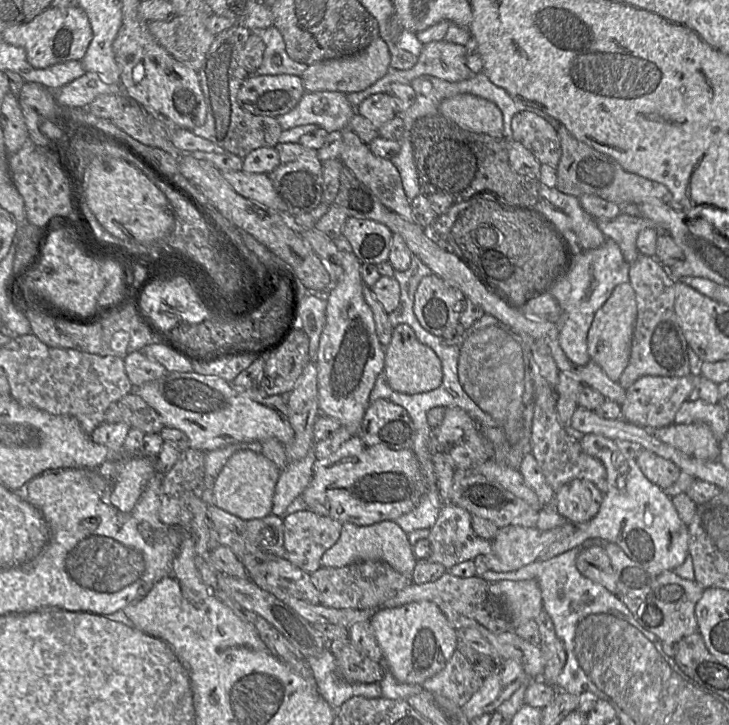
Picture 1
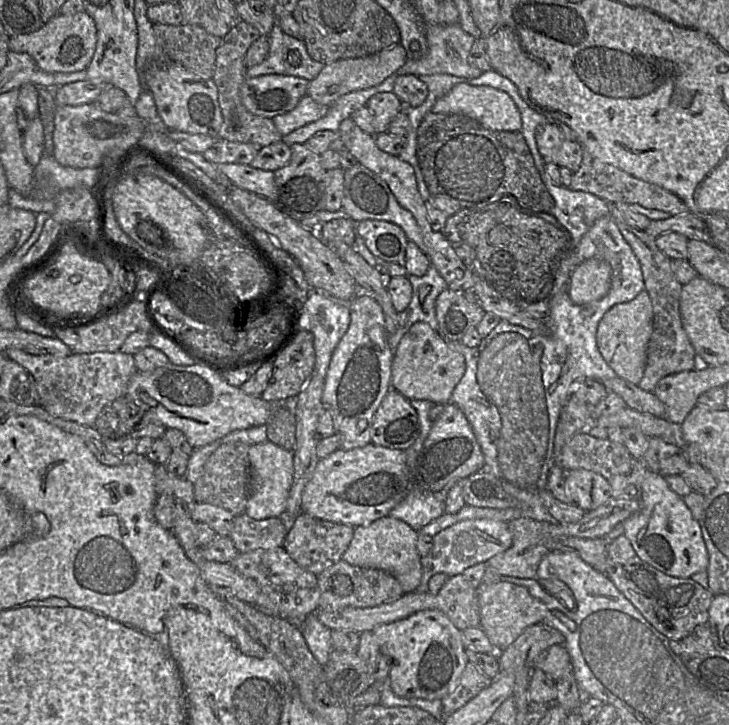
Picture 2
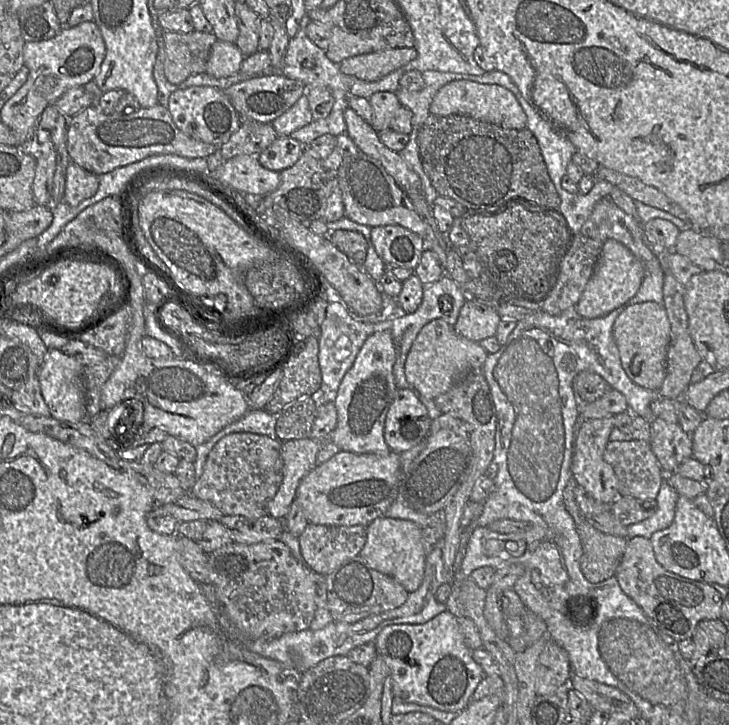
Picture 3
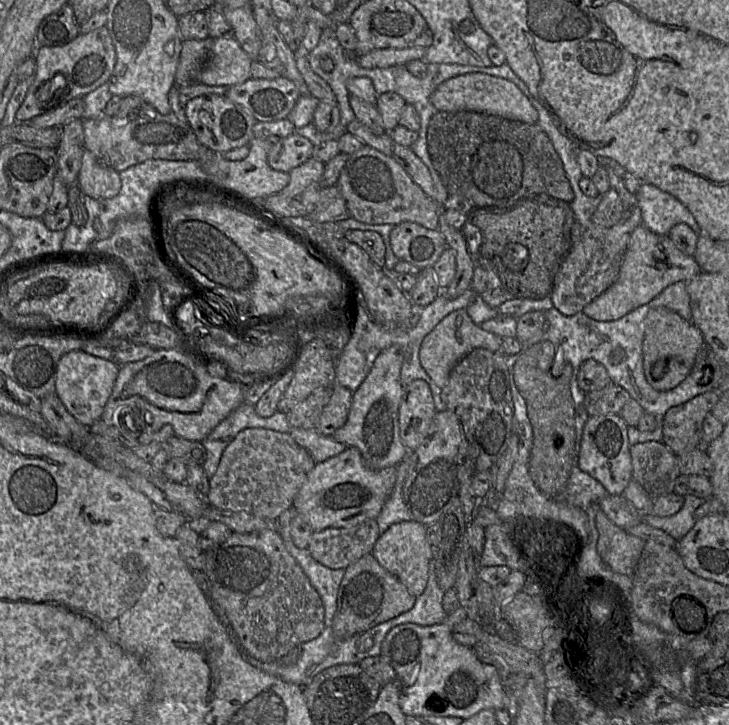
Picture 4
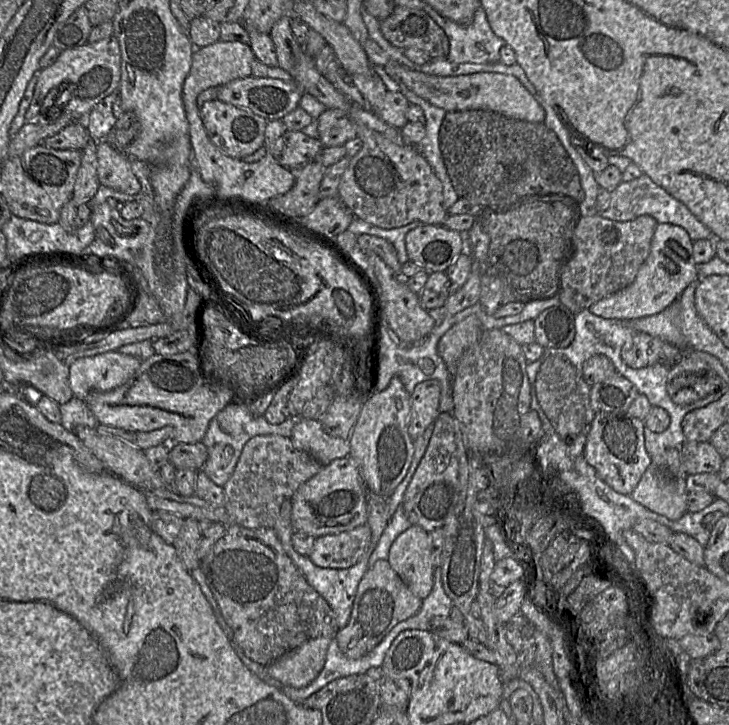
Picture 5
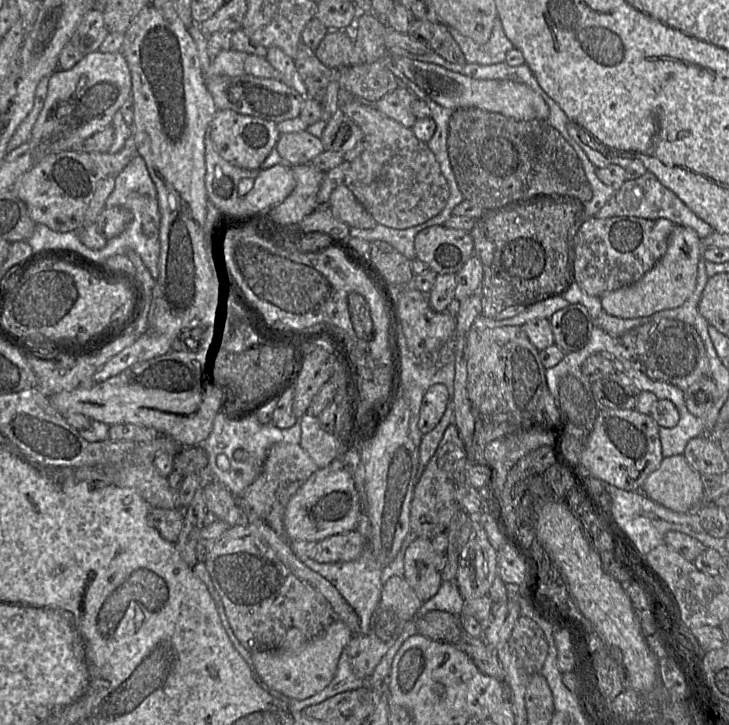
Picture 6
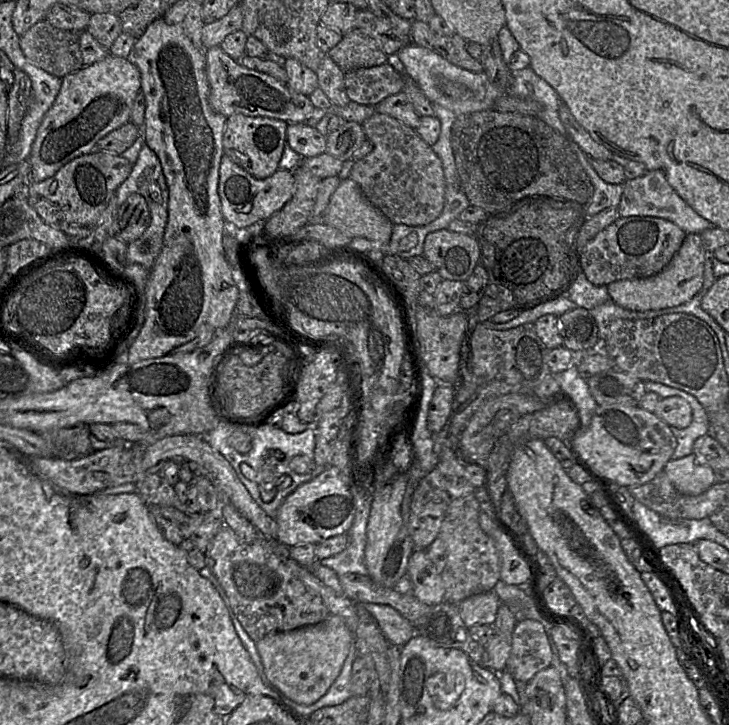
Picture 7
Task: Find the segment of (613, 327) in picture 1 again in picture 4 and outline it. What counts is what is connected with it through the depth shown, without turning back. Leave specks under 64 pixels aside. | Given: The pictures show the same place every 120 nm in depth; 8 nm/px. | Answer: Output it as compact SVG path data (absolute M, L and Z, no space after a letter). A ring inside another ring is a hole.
M664 308L651 309L644 320L643 370L647 382L657 391L677 387L691 373L698 353L705 349L701 332L691 322Z

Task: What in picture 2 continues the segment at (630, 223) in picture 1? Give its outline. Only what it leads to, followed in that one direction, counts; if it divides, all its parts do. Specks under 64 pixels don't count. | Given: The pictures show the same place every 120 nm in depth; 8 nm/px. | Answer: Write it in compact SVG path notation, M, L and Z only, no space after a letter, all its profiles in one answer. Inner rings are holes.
M692 212L672 215L666 219L651 220L644 231L654 237L667 232L675 232L686 236L688 239L711 241L711 235L704 221Z

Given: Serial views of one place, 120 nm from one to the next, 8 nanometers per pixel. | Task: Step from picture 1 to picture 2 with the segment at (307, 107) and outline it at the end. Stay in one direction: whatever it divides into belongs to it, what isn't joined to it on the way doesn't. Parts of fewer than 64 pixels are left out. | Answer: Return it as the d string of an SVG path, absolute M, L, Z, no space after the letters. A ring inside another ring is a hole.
M303 96L294 109L272 118L281 136L288 135L294 130L317 121L328 111L329 106L316 103L311 97Z

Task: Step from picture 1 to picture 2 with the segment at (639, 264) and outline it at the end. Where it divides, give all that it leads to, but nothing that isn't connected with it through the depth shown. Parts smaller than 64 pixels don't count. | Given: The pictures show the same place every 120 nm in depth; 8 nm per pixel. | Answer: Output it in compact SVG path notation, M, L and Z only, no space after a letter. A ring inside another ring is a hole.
M620 217L619 220L616 224L640 263L645 291L649 294L653 306L653 331L647 346L645 371L638 384L641 389L653 392L663 377L691 371L695 366L696 351L683 327L680 313L683 285L672 270L672 260L656 246L656 237L644 230L630 227Z

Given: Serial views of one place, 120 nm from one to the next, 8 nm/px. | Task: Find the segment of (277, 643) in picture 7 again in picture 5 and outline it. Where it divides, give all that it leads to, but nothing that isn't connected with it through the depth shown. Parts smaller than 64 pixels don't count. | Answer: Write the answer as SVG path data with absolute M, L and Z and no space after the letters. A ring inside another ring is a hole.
M318 637L302 644L267 665L270 676L286 686L304 688L311 684L325 665L332 637Z

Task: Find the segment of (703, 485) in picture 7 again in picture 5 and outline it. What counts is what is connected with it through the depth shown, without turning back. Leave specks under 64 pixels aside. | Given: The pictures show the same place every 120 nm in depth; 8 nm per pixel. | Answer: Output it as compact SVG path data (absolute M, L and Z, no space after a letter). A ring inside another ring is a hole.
M652 464L630 496L652 512L679 520L687 512L686 494L685 475L671 476Z

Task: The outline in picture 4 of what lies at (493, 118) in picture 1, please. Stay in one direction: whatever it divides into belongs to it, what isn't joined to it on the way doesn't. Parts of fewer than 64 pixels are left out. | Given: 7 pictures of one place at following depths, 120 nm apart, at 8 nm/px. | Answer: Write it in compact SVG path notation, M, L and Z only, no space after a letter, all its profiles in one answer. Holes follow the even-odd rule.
M483 73L460 75L442 82L432 93L431 103L438 112L474 111L527 124L536 124L538 119L538 112L515 84Z

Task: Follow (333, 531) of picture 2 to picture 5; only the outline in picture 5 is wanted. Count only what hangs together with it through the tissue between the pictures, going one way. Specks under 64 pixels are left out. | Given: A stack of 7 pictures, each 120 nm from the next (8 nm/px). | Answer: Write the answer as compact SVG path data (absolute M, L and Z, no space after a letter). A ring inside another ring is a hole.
M365 523L349 531L316 538L309 558L321 568L347 569L363 557L370 540L371 529Z

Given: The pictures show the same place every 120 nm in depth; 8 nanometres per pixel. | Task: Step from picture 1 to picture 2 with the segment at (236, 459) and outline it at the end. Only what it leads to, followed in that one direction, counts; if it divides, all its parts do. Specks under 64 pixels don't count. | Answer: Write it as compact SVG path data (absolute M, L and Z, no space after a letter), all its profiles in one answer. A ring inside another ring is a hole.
M265 441L250 446L248 459L250 467L249 494L244 514L255 520L279 517L286 511L289 491L293 482L293 451Z

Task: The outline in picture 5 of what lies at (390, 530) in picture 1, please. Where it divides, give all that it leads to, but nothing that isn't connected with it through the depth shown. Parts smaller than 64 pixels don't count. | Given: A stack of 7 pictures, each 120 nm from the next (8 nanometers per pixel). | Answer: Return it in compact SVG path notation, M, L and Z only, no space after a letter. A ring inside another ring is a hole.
M411 525L398 535L389 549L387 561L415 596L423 600L430 594L434 567L430 535L423 528Z

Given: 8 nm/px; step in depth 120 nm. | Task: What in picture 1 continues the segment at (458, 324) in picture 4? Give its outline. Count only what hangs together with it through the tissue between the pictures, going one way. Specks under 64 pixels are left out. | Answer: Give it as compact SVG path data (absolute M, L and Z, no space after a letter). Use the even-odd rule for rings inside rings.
M407 324L393 328L391 342L385 351L384 377L394 390L404 394L418 394L438 388L443 379L442 365L437 354L422 344Z

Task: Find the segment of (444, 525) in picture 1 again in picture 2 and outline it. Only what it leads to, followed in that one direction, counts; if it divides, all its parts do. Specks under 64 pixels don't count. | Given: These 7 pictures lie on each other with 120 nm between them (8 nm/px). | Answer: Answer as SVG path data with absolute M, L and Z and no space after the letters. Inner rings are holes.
M491 519L463 520L443 529L433 536L430 551L421 558L422 578L416 591L429 592L429 580L436 573L444 573L448 577L462 575L471 566L487 563L493 556L507 550L512 542L508 524Z

